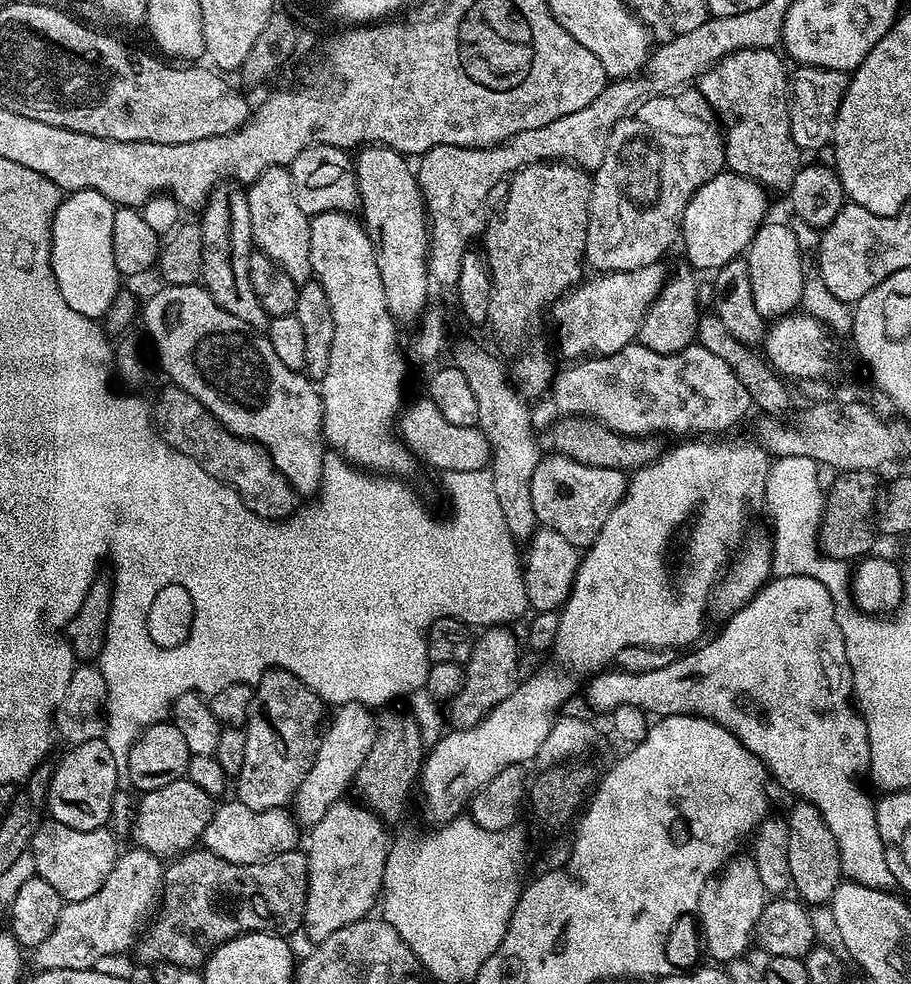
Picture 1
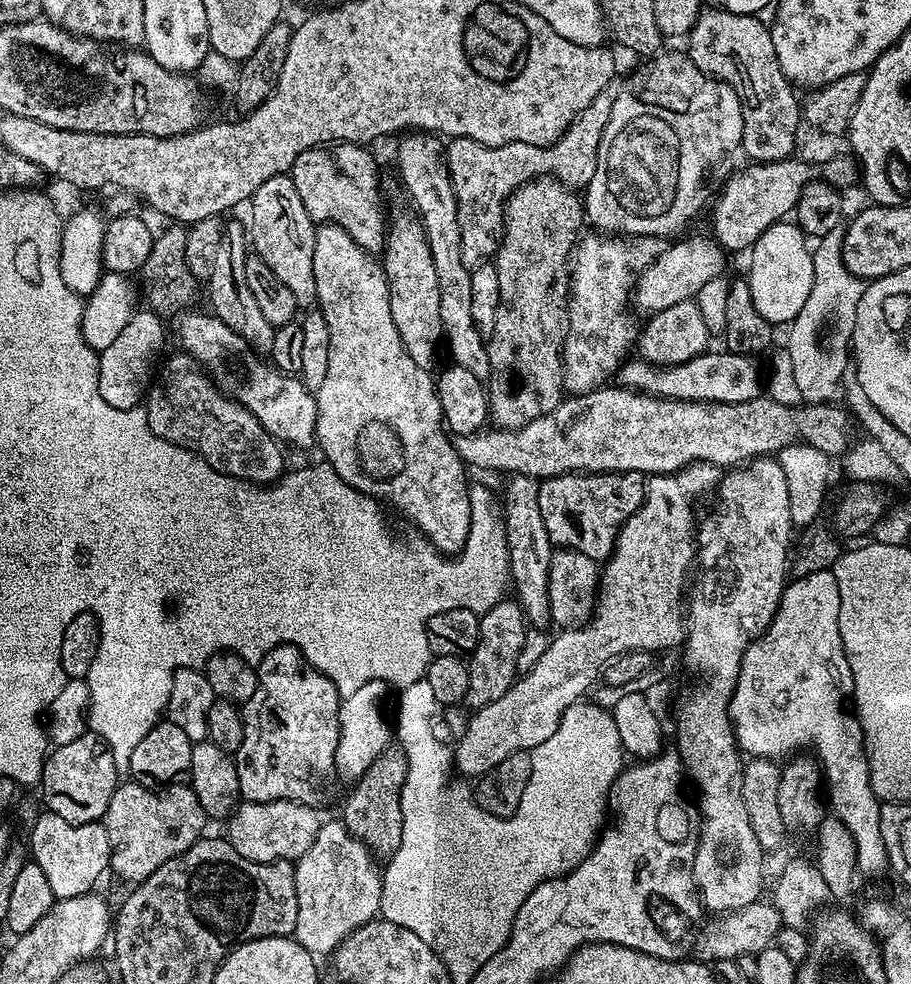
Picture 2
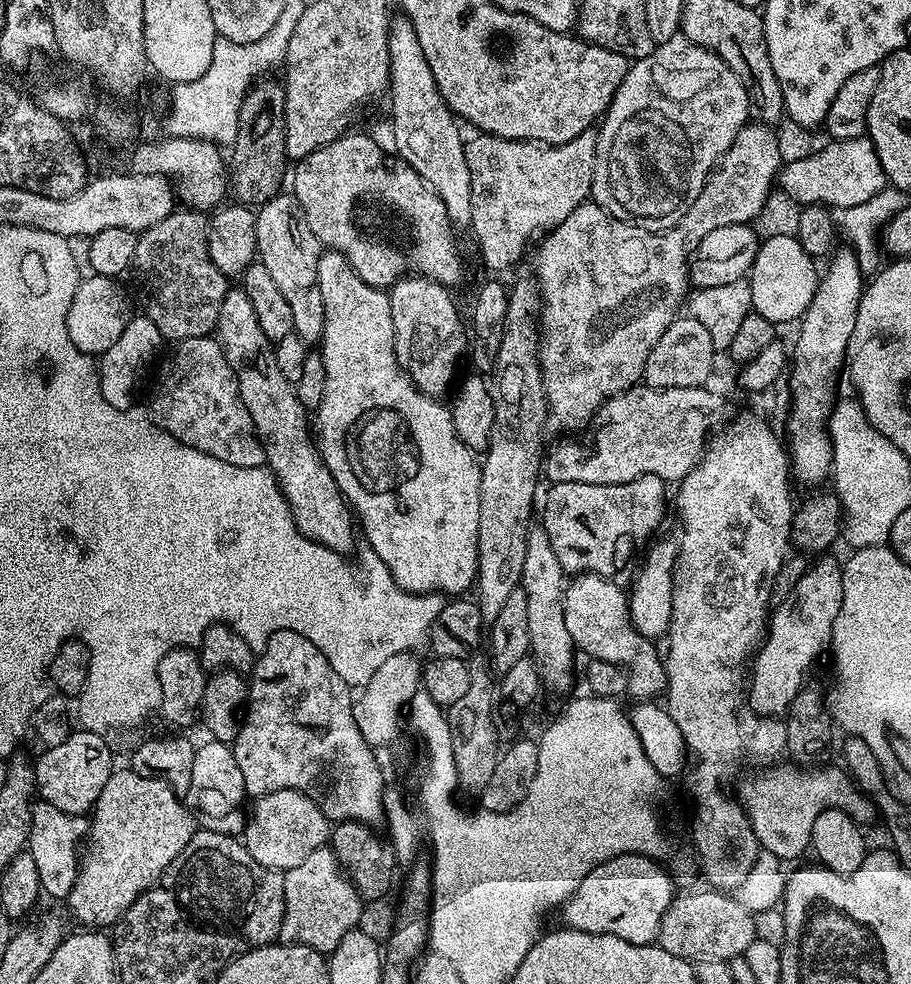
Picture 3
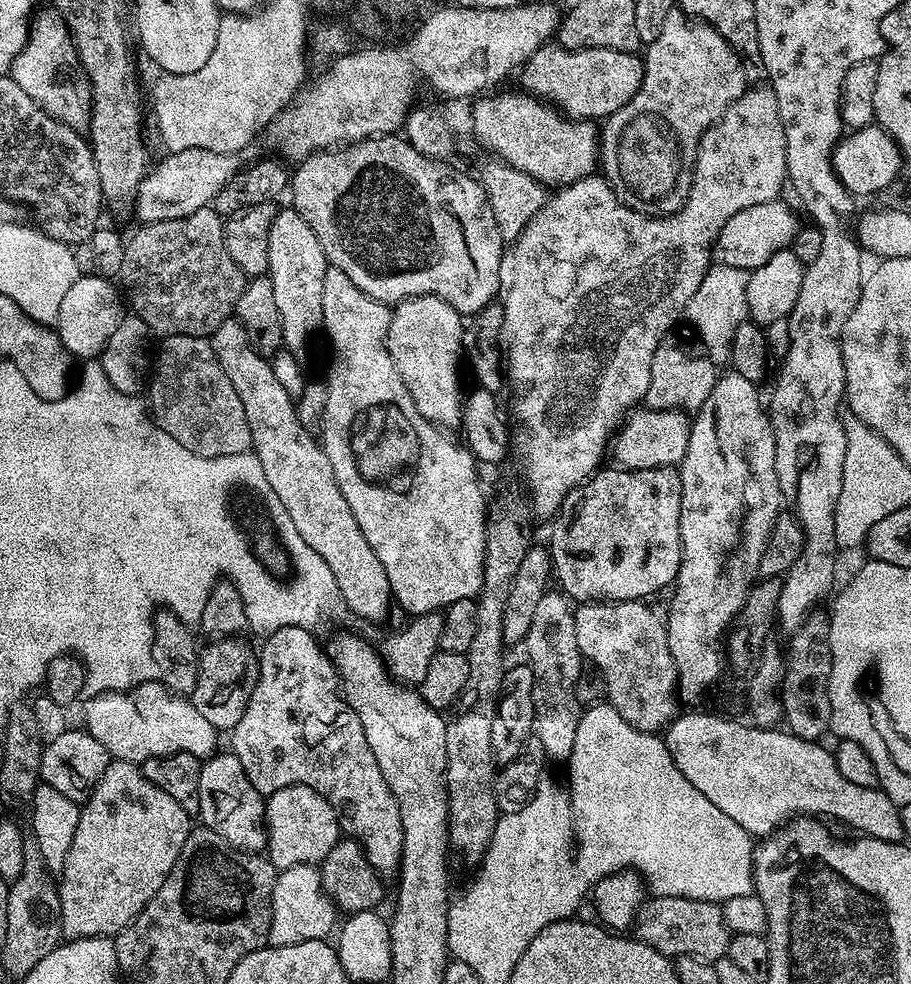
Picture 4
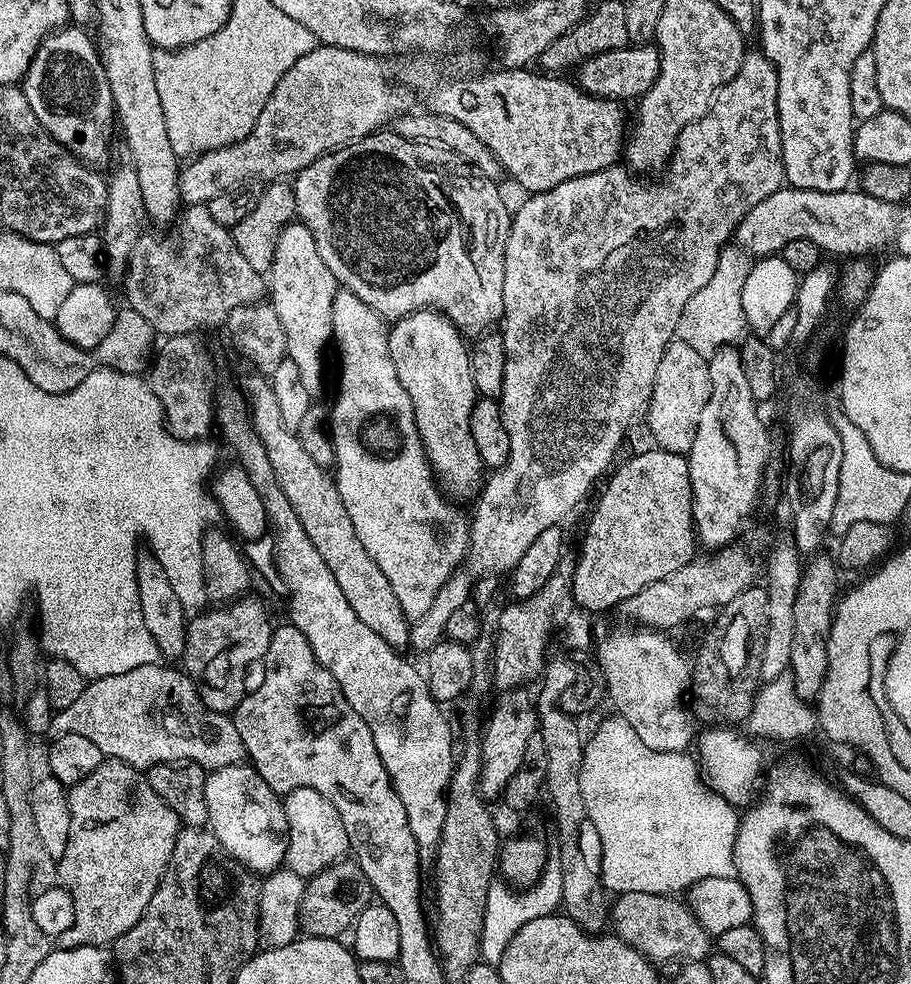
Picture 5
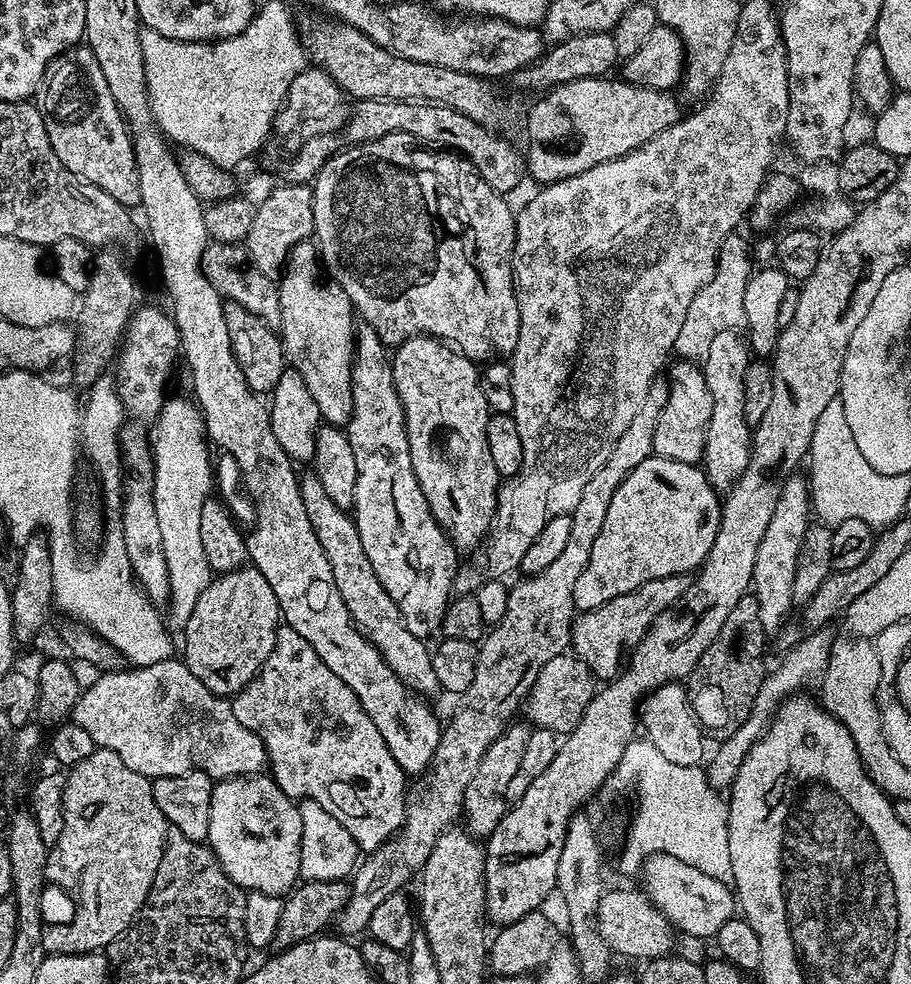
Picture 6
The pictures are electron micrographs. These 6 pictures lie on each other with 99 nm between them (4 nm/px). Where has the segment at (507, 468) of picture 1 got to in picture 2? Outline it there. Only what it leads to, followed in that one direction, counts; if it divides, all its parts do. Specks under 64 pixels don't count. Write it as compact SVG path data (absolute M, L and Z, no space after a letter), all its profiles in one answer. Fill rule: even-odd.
M408 134L401 140L404 141L396 148L396 168L400 171L400 180L404 183L405 190L412 195L411 207L422 222L430 246L430 254L434 258L434 274L438 274L438 306L440 314L442 314L446 352L452 355L451 363L463 366L464 369L470 370L470 374L474 374L482 381L487 381L488 375L491 374L488 345L475 328L473 315L470 314L470 278L472 273L460 253L458 206L454 198L452 180L448 177L445 145L442 143L441 137L436 134ZM513 475L504 488L504 510L502 521L506 546L509 550L511 583L516 586L515 599L524 612L527 623L533 628L547 629L552 624L550 598L548 597L548 575L554 545L550 534L546 534L546 522L542 522L542 506L538 506L540 485L532 476Z

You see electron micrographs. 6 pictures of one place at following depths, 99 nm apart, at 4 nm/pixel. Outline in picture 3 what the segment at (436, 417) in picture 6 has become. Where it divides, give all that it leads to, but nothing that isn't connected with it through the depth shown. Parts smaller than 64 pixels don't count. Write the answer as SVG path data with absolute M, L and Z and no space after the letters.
M419 274L403 276L388 292L390 318L394 318L394 350L398 362L414 381L417 390L437 398L443 397L442 394L448 387L453 387L457 379L456 367L460 364L460 355L464 356L466 352L466 324L465 321L464 324L460 321L460 312L448 292L451 291L445 285Z

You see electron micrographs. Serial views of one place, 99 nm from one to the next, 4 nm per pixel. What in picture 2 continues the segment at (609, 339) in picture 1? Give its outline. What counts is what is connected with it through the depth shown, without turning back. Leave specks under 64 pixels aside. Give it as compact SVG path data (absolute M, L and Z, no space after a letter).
M707 235L704 236L692 236L689 240L677 239L672 242L677 244L669 243L660 257L636 277L634 308L636 304L637 310L642 314L641 317L654 316L666 310L666 306L674 306L683 300L693 299L706 282L725 275L725 249Z

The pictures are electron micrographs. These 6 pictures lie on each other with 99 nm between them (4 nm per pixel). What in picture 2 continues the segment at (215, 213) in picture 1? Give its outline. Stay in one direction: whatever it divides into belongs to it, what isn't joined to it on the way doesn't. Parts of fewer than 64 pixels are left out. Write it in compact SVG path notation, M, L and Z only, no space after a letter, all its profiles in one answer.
M240 224L223 225L220 245L214 254L208 272L208 300L212 303L211 315L217 316L226 326L230 326L257 353L271 353L276 329L262 315L258 301L246 282L246 258L250 255L250 244L246 239L246 228Z

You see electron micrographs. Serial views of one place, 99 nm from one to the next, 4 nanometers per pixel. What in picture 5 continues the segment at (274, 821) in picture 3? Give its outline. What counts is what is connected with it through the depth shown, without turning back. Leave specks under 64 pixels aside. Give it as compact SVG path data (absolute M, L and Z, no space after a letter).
M299 788L287 793L283 801L288 823L288 849L284 864L291 872L309 878L349 855L346 826L342 826L338 810L334 810L334 805L327 798L322 798L318 790Z

